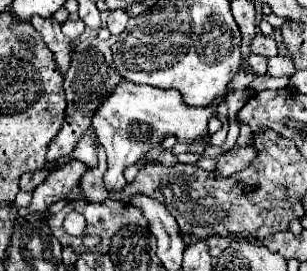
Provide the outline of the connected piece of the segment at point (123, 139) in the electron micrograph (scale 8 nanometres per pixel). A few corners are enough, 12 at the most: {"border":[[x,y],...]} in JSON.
{"border":[[120,81],[92,115],[106,189],[150,145],[202,137],[218,107],[176,89]]}

